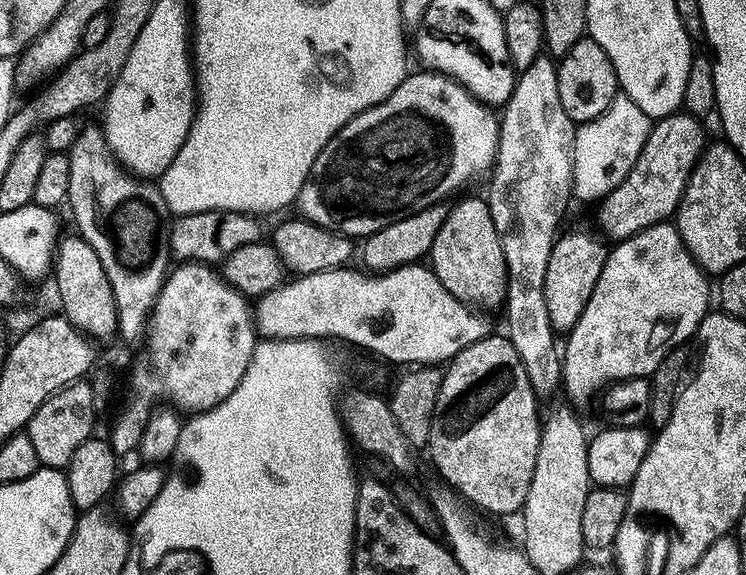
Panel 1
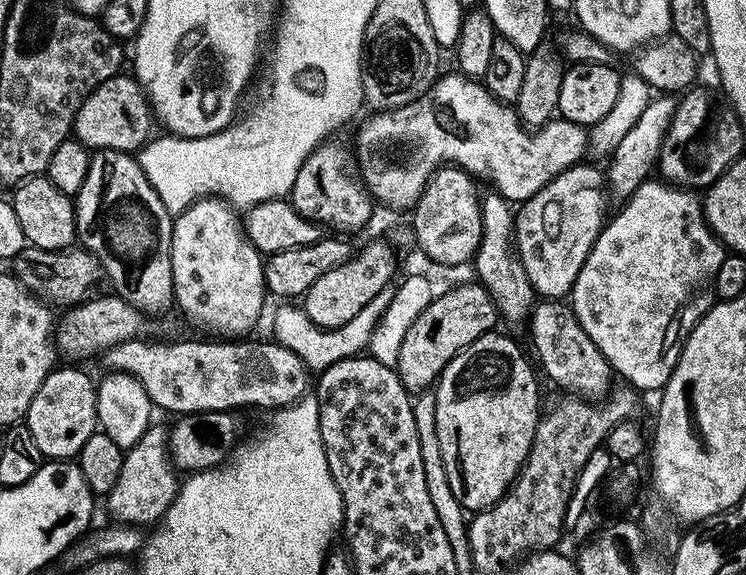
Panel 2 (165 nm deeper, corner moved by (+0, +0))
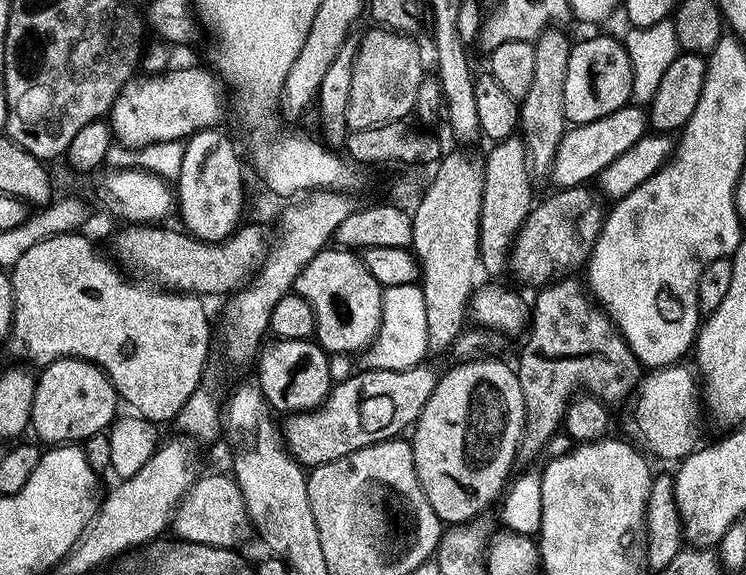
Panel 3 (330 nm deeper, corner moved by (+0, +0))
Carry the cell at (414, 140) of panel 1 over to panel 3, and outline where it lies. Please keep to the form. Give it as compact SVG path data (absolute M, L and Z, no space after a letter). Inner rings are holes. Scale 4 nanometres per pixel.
M625 106L614 110L614 114L606 114L606 118L569 127L560 139L554 159L557 185L573 188L595 181L604 168L610 166L619 155L630 150L645 135L646 112L640 106Z

